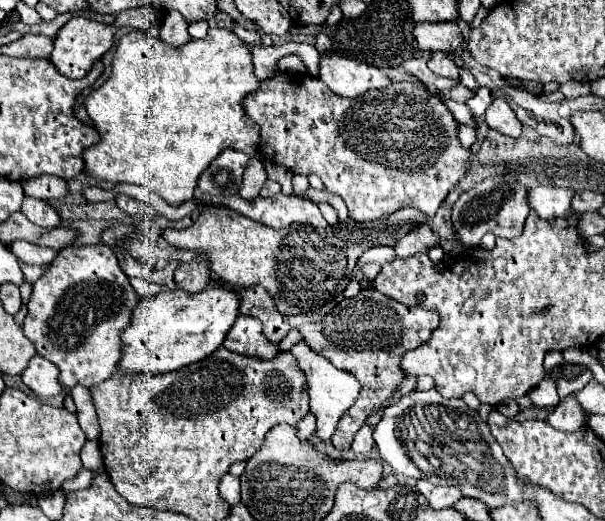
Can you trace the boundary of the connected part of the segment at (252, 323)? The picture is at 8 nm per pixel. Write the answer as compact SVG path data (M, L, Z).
M240 314L236 318L236 324L226 336L224 346L238 354L250 354L260 358L274 358L280 352L280 346L264 336L258 318L246 314Z

